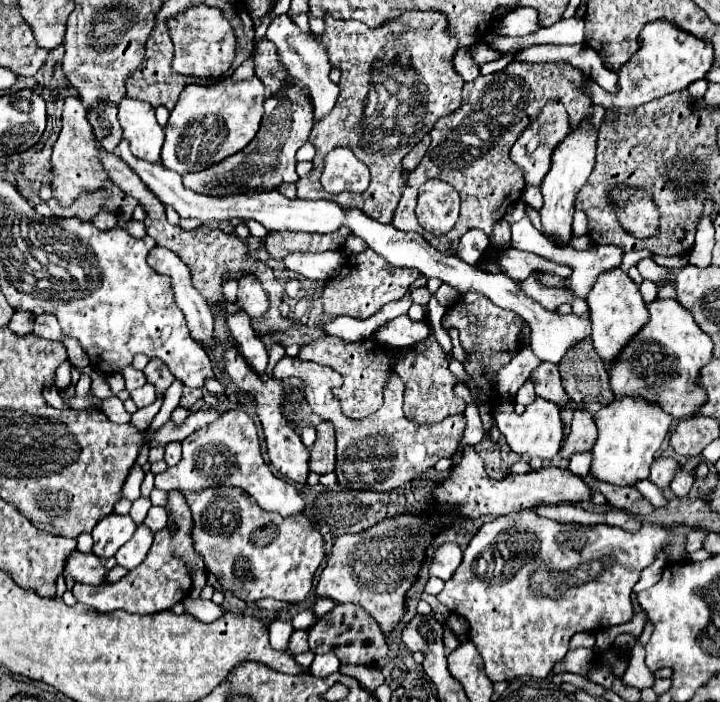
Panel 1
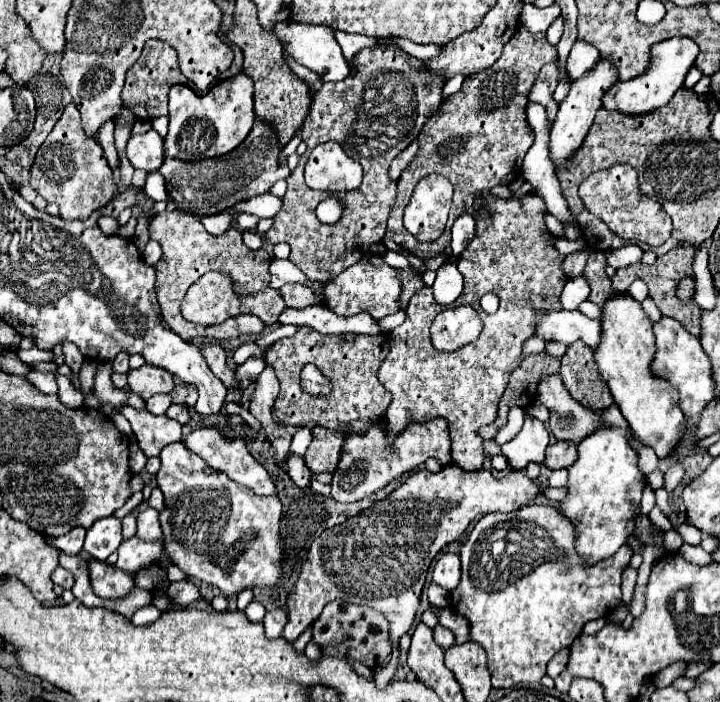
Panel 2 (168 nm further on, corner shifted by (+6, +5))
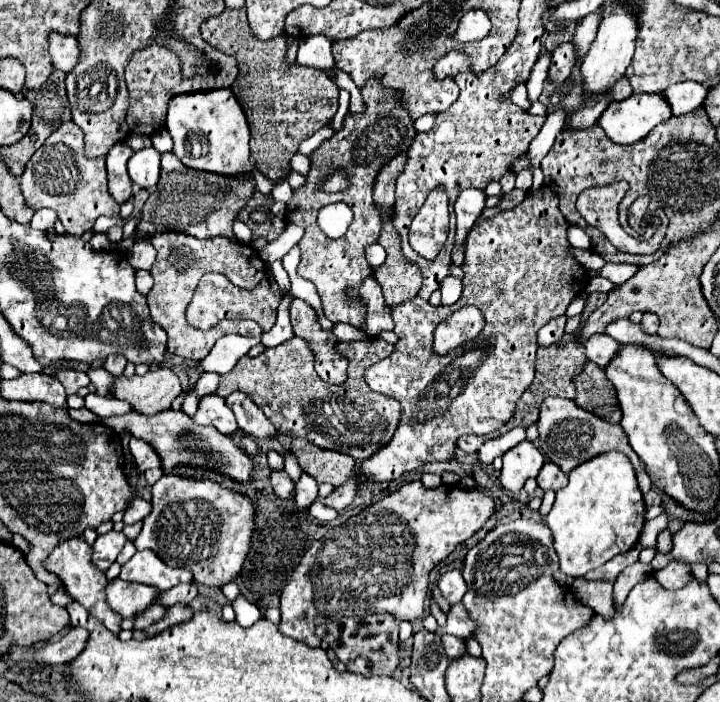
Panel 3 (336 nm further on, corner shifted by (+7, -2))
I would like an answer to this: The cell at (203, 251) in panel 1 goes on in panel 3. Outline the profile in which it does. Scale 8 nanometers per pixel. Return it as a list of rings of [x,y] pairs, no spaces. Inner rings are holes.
[[[180,231],[154,233],[150,243],[158,251],[158,259],[150,269],[150,273],[154,277],[154,287],[148,293],[148,307],[150,307],[152,321],[158,323],[160,327],[164,327],[164,331],[168,333],[168,351],[170,353],[200,361],[210,353],[210,349],[214,347],[214,341],[218,341],[218,337],[222,337],[222,335],[228,335],[228,333],[238,333],[244,337],[262,335],[260,326],[249,319],[238,320],[236,329],[233,329],[233,320],[224,319],[210,331],[198,331],[198,329],[190,327],[184,317],[186,305],[192,299],[200,277],[210,271],[226,275],[232,283],[236,283],[242,289],[254,289],[262,281],[264,271],[266,271],[266,265],[258,257],[256,249],[246,247],[244,243],[240,243],[236,239],[212,237],[212,239],[202,241],[202,239],[196,239],[196,237],[192,237],[188,233],[180,233]]]

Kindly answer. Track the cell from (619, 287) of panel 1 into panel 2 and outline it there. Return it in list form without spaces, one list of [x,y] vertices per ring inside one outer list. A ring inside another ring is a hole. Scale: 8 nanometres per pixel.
[[[623,294],[603,302],[601,324],[601,348],[595,348],[595,362],[599,372],[607,380],[615,404],[629,422],[633,436],[643,446],[651,446],[659,458],[667,458],[683,438],[687,424],[681,408],[677,406],[677,394],[669,392],[671,384],[659,376],[653,376],[651,372],[651,362],[657,350],[651,322],[645,316],[641,304],[635,302],[629,294]]]

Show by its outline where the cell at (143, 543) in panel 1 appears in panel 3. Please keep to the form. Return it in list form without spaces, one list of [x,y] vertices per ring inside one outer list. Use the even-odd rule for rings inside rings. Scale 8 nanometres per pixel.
[[[150,549],[136,551],[134,557],[126,565],[122,565],[122,571],[118,577],[124,581],[134,581],[134,583],[158,587],[160,591],[166,591],[166,589],[180,585],[180,583],[192,583],[194,581],[194,575],[188,569],[168,567]]]

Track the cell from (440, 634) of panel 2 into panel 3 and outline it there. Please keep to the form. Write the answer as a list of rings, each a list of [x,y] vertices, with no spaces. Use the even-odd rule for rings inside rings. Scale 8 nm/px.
[[[444,635],[442,637],[442,645],[446,649],[446,655],[448,659],[456,659],[456,657],[462,657],[466,653],[466,647],[464,647],[464,641],[454,637],[454,635]]]

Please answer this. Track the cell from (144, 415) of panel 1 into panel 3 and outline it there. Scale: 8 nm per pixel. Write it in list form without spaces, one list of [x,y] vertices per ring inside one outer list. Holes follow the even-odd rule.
[[[96,393],[86,395],[86,407],[98,417],[118,417],[132,411],[132,407],[126,401],[114,397],[98,397]]]

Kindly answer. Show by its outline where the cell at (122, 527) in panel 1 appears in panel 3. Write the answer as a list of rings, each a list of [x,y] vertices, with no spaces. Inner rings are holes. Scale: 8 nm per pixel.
[[[114,529],[108,531],[108,533],[104,533],[104,535],[98,535],[96,543],[92,545],[92,563],[98,569],[106,571],[116,561],[116,557],[122,551],[124,543],[126,543],[124,533],[114,531]]]

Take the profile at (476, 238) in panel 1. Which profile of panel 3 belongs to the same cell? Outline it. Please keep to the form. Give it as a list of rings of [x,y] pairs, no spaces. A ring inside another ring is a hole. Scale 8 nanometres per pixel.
[[[464,189],[456,203],[454,203],[454,211],[456,211],[456,235],[454,235],[454,245],[464,245],[466,237],[476,221],[476,217],[482,213],[486,203],[486,193],[480,189]]]

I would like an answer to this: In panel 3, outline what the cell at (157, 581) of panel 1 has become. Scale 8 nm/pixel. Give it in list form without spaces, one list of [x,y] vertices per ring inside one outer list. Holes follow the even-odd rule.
[[[76,537],[76,539],[68,539],[64,543],[60,543],[60,547],[56,547],[48,559],[46,559],[46,567],[48,571],[56,573],[62,581],[64,581],[64,587],[66,591],[72,595],[74,601],[78,601],[92,617],[96,617],[100,623],[104,623],[106,629],[110,629],[114,635],[120,635],[122,627],[122,615],[118,615],[116,611],[112,611],[106,603],[105,587],[108,584],[108,580],[105,573],[99,570],[95,565],[92,565],[90,561],[90,555],[92,555],[92,547],[86,545],[86,541],[82,537]]]

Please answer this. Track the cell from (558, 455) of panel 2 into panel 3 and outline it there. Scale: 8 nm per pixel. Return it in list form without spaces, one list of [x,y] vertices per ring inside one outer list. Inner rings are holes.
[[[546,463],[540,473],[538,473],[538,485],[548,491],[548,489],[554,489],[558,491],[560,487],[564,487],[568,483],[568,475],[556,465],[556,463]]]

